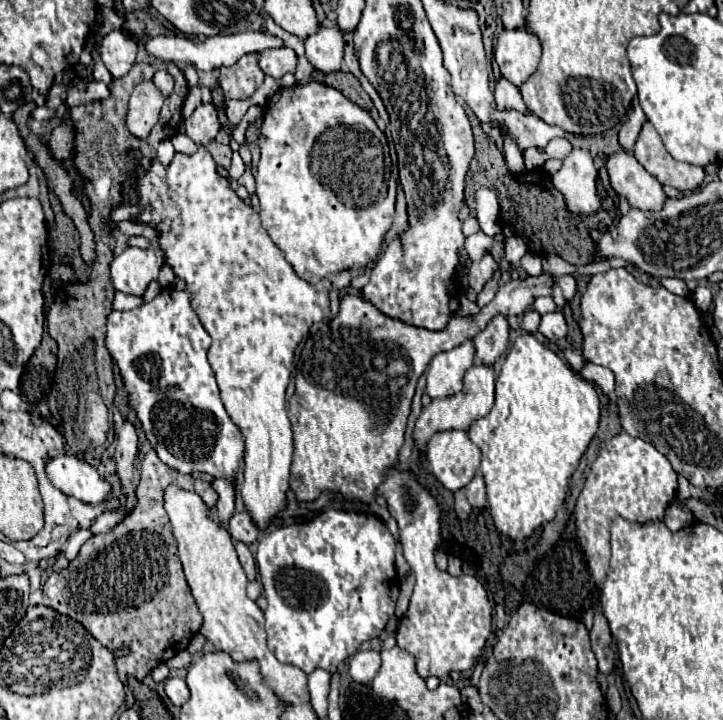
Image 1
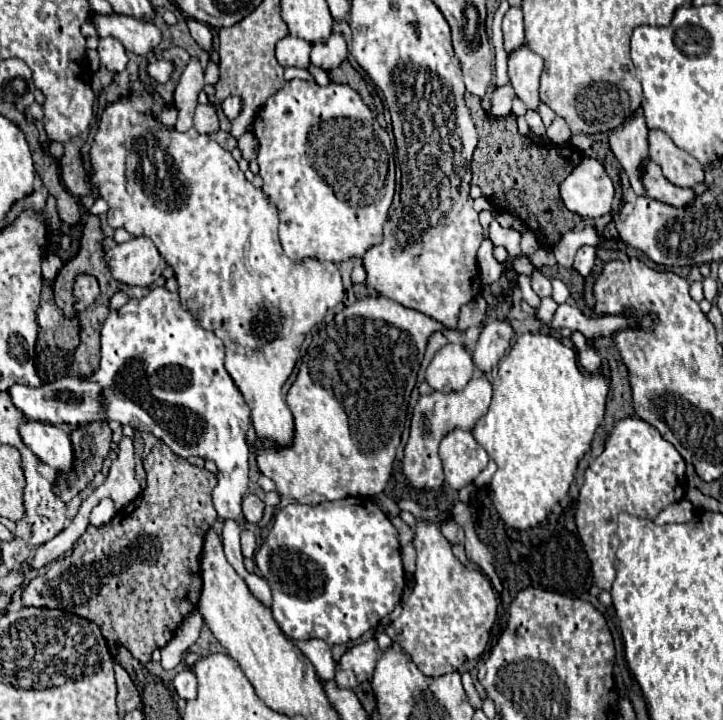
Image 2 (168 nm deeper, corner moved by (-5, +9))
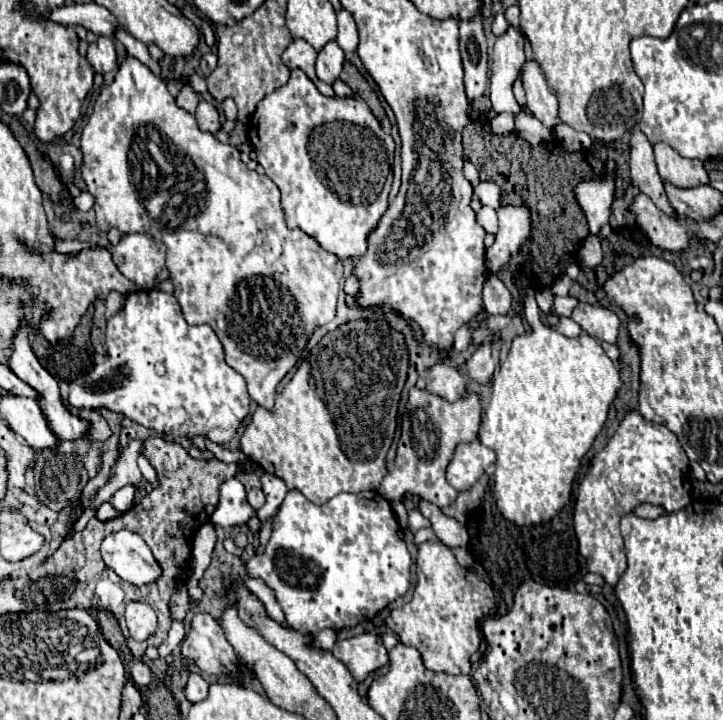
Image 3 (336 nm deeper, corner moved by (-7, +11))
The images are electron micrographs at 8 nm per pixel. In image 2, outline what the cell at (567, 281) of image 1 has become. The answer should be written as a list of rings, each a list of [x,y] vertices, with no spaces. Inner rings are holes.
[[[582,246],[574,258],[574,270],[580,272],[582,276],[588,276],[594,266],[594,260],[596,260],[594,246]]]

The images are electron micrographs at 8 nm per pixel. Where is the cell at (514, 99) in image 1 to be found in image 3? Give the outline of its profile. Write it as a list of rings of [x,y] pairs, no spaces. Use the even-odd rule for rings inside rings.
[[[558,124],[556,130],[554,130],[554,134],[556,134],[556,138],[560,140],[560,144],[562,144],[566,150],[570,150],[570,152],[578,152],[578,150],[588,150],[588,148],[592,148],[592,140],[590,140],[588,134],[578,132],[578,130],[574,130],[574,128],[566,126],[566,124]]]

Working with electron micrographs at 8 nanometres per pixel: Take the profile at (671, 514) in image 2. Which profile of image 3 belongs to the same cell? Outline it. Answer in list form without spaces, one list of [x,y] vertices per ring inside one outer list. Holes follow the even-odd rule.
[[[638,504],[632,514],[640,516],[640,518],[658,518],[660,514],[664,514],[666,510],[662,506],[652,506],[652,504]]]

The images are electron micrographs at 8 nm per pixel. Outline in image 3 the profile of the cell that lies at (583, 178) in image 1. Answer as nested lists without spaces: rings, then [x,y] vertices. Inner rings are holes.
[[[606,172],[606,176],[602,180],[580,182],[576,186],[576,198],[578,198],[578,204],[582,206],[582,210],[588,218],[590,234],[596,236],[600,232],[600,228],[610,218],[610,204],[614,200],[614,176],[612,176],[612,172]]]

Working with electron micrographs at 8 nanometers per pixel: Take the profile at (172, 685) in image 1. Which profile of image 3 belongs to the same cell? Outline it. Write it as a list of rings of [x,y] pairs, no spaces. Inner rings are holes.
[[[190,674],[190,678],[188,678],[188,684],[186,684],[186,688],[184,688],[184,694],[186,694],[186,698],[190,700],[190,702],[202,702],[202,700],[206,700],[206,696],[208,696],[208,682],[200,676],[200,674]]]

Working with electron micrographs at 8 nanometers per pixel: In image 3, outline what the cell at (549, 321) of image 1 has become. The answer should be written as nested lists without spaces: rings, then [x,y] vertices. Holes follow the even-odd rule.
[[[578,304],[572,312],[572,320],[578,322],[586,334],[616,344],[620,318],[612,310],[602,306],[592,306],[592,304]]]

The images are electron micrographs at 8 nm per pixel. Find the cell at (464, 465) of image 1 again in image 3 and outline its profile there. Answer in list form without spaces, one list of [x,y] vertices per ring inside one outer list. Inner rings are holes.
[[[478,440],[470,444],[460,444],[448,466],[446,478],[458,492],[470,490],[494,460],[496,454],[490,448],[482,446]]]

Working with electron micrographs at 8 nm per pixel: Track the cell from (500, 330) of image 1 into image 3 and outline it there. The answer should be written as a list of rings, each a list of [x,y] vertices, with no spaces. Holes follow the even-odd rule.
[[[500,340],[492,342],[492,344],[482,344],[480,348],[476,348],[474,356],[466,362],[468,376],[472,380],[476,380],[478,384],[490,382],[494,368],[498,364],[498,354],[500,354]]]

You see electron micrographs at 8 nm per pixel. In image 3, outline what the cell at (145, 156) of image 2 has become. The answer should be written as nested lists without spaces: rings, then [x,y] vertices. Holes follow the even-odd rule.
[[[126,56],[118,68],[118,74],[114,76],[114,82],[110,86],[104,86],[100,90],[100,96],[96,98],[94,110],[88,118],[86,128],[82,130],[80,138],[80,150],[82,150],[82,166],[80,166],[80,176],[86,182],[88,192],[94,196],[94,212],[96,212],[96,222],[102,232],[108,232],[110,228],[118,228],[122,234],[132,234],[132,232],[142,232],[142,234],[154,234],[152,228],[160,230],[162,242],[168,248],[168,258],[166,258],[166,268],[170,270],[170,278],[174,282],[174,296],[182,308],[182,314],[186,322],[206,322],[212,326],[216,332],[218,340],[224,346],[224,356],[228,366],[232,366],[236,372],[240,372],[248,384],[248,394],[258,406],[272,408],[274,406],[274,396],[276,396],[276,386],[278,382],[288,374],[288,370],[298,362],[302,356],[302,350],[306,348],[312,332],[320,324],[328,324],[334,314],[336,314],[336,298],[343,286],[344,274],[343,263],[338,256],[330,254],[324,250],[312,236],[290,230],[284,222],[284,212],[280,206],[280,190],[278,186],[264,174],[258,174],[254,170],[248,170],[246,164],[240,160],[240,152],[232,144],[222,144],[218,142],[212,134],[200,132],[196,118],[188,114],[186,110],[176,106],[174,96],[168,92],[166,84],[152,74],[152,70],[142,64],[134,56]]]

